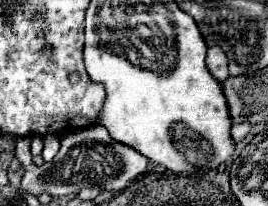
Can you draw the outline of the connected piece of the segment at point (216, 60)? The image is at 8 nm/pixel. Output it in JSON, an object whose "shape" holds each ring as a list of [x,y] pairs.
{"shape":[[[217,45],[209,47],[209,51],[207,51],[207,67],[209,67],[209,71],[211,71],[211,75],[215,79],[219,79],[219,81],[225,79],[227,57],[225,57],[225,53],[223,53],[221,47],[217,47]]]}

